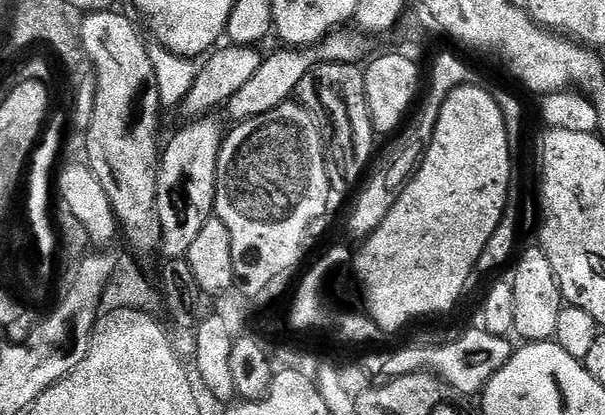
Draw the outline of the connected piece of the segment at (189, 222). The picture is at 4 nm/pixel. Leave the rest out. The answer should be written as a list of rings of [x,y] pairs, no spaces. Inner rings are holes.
[[[204,116],[188,121],[171,138],[171,143],[166,143],[159,160],[159,179],[157,180],[157,216],[163,233],[161,254],[167,260],[183,260],[188,257],[193,240],[200,235],[201,228],[213,217],[215,208],[215,181],[217,180],[217,164],[219,153],[223,147],[225,129],[215,116]]]

